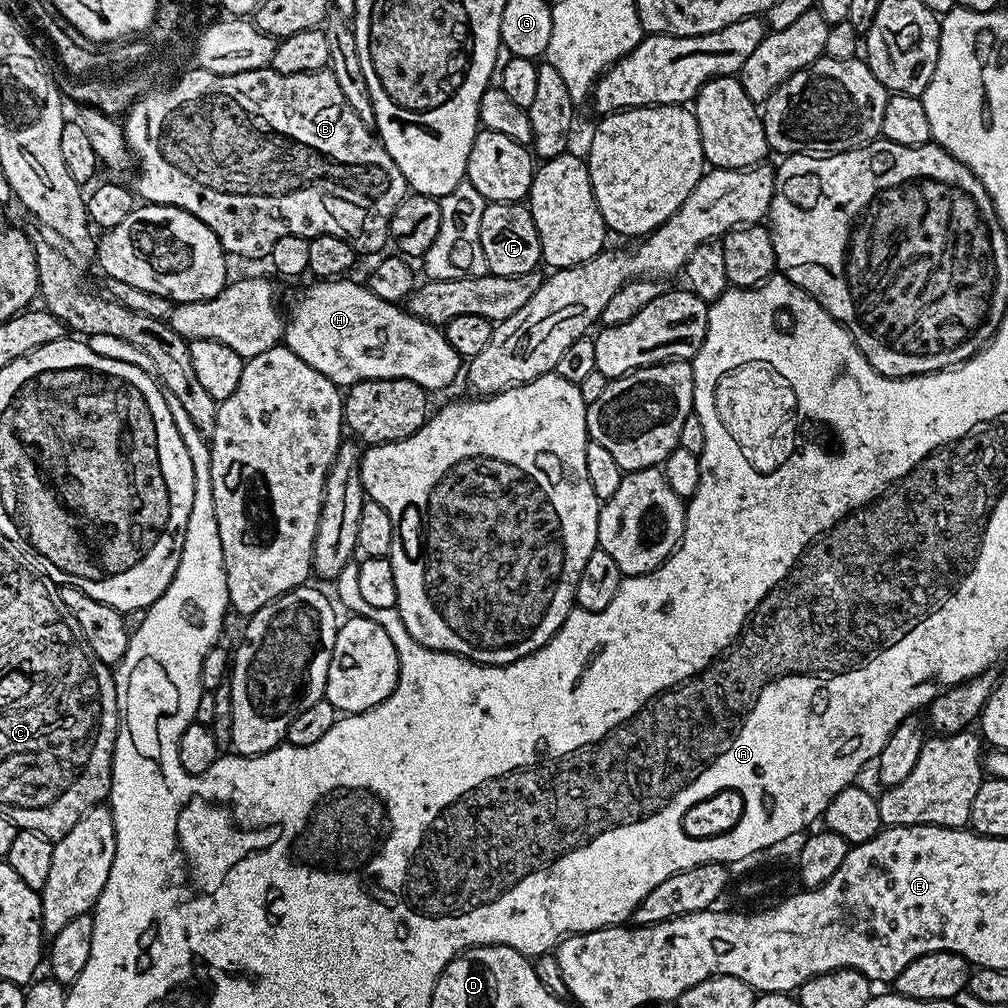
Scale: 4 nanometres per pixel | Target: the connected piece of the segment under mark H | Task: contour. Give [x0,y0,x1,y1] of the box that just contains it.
[282,278,462,394]

